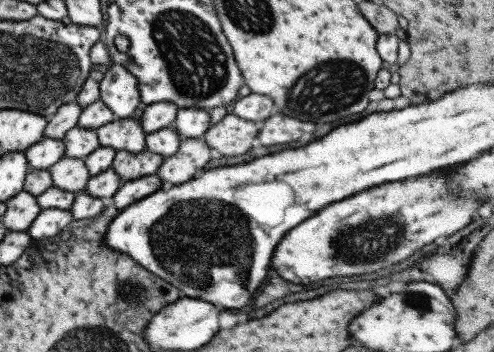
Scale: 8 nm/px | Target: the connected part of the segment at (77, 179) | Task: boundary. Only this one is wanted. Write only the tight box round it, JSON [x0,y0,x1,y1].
[48,157,89,194]

